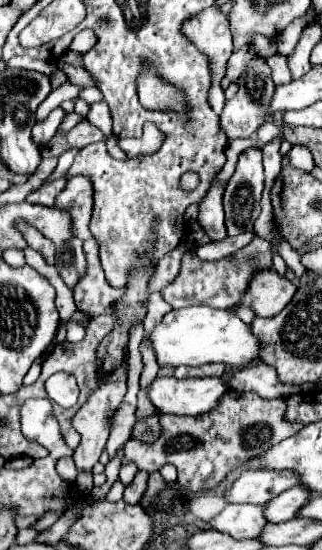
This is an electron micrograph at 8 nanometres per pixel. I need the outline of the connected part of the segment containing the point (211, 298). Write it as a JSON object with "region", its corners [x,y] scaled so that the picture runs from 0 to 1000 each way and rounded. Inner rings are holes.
{"region":[[[789,431],[783,442],[770,442],[764,449],[739,453],[733,460],[720,460],[702,471],[683,475],[627,475],[602,456],[571,460],[565,467],[565,489],[559,500],[547,504],[547,511],[534,518],[522,518],[522,525],[503,529],[509,544],[534,555],[534,562],[565,562],[584,555],[652,555],[671,562],[727,562],[739,555],[752,555],[752,540],[776,518],[776,507],[789,496],[801,493],[826,493],[845,485],[845,445],[826,435]],[[795,460],[801,467],[783,478],[764,478],[758,471]]]}

